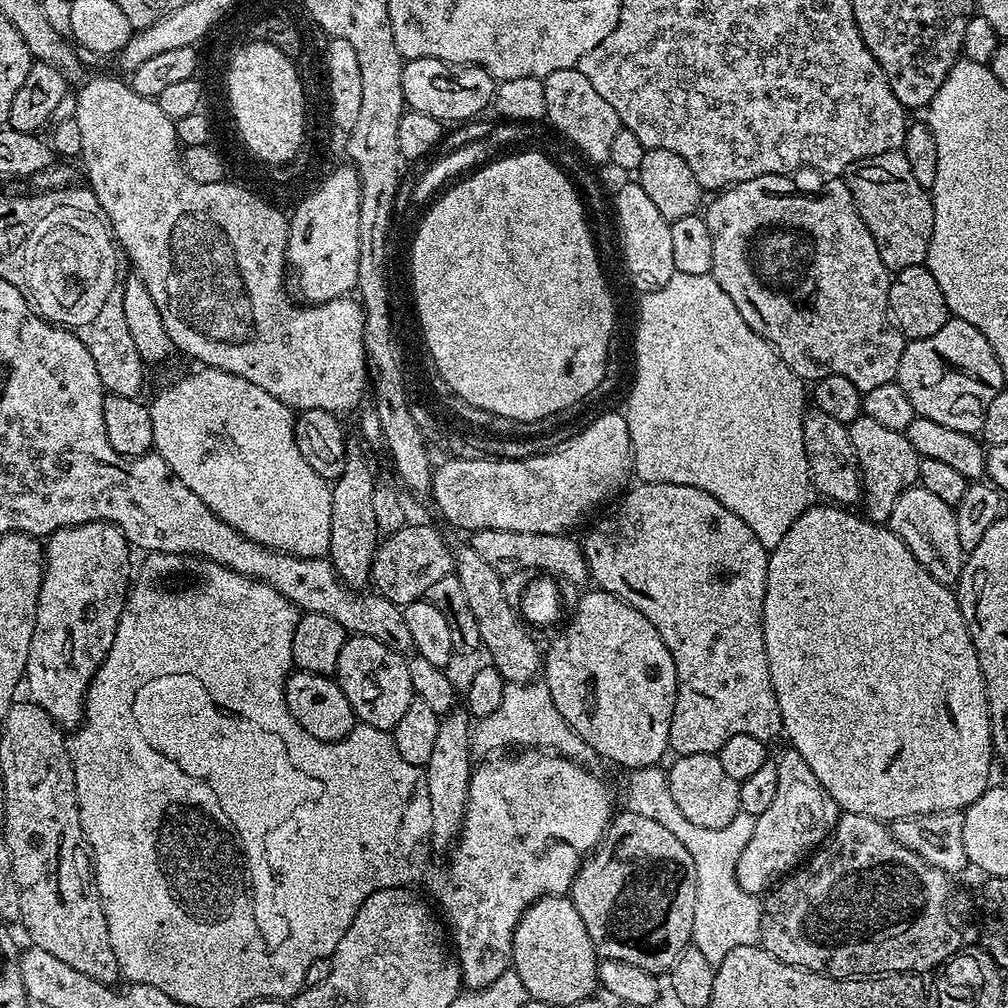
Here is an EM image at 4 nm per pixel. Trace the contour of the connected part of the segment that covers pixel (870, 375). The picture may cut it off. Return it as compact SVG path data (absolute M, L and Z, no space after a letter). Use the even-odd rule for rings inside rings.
M788 174L759 176L743 180L741 184L733 184L719 194L713 195L716 197L709 202L708 209L706 204L702 212L706 226L710 230L710 246L714 246L714 262L710 275L718 282L718 286L722 286L722 290L726 290L726 294L730 294L730 302L738 306L738 314L742 314L746 326L750 326L754 334L764 339L780 355L782 362L786 362L786 366L790 366L790 370L794 370L794 374L798 374L801 380L815 382L827 376L850 378L850 382L854 382L854 386L858 386L862 394L874 390L874 386L891 384L899 377L905 363L906 341L888 311L888 291L892 285L890 269L882 262L878 246L874 246L874 238L870 230L866 230L866 222L862 222L854 206L854 198L844 185L843 179L828 178L823 181L825 184L821 188L812 189L803 188L792 180L795 179Z

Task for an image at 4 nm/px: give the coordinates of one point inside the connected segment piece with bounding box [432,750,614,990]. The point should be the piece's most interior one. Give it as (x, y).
(531, 820)

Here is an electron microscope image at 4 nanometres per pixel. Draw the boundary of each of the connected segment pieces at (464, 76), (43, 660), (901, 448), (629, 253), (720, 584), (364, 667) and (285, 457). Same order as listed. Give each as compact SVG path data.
M414 58L402 70L402 94L405 105L418 114L430 114L441 122L472 120L494 100L497 81L477 64L448 64L438 58Z
M99 520L98 522L86 522L73 528L63 528L52 533L47 537L44 544L44 577L40 587L40 597L38 598L38 610L36 611L36 625L34 626L34 638L30 638L30 654L26 658L26 670L24 671L24 680L31 703L42 706L46 714L55 720L64 730L75 730L80 727L80 721L84 719L84 696L88 693L90 682L94 678L96 671L102 666L102 662L108 656L114 642L114 634L118 630L120 615L124 609L124 604L128 601L130 591L130 580L128 584L128 575L131 574L132 568L128 565L128 552L130 545L128 539L122 534L122 530L117 524L107 524Z
M861 414L852 421L848 425L848 433L856 460L860 463L863 515L873 522L887 521L888 515L894 510L894 502L898 502L900 495L919 481L922 458L914 446L910 446L905 433L889 430L869 416Z
M638 182L624 184L616 192L614 200L614 224L620 231L620 244L624 247L624 268L637 288L637 293L662 290L675 274L674 249L670 243L671 223L662 214L658 214L658 206L650 202L646 190Z
M643 482L635 486L623 493L624 501L605 520L589 530L582 547L591 583L596 583L593 585L599 591L613 592L641 612L650 626L658 630L674 658L676 705L670 722L669 749L677 757L716 754L726 738L734 738L734 734L750 734L750 738L772 742L776 735L781 735L782 714L770 682L764 641L769 549L758 542L754 530L734 510L726 510L706 490Z
M352 634L345 639L338 654L334 679L340 685L342 694L346 694L346 702L350 702L357 721L383 732L391 732L398 726L398 721L402 719L402 714L406 714L414 698L407 659L401 653L390 650L390 646L374 642L374 638Z
M203 366L197 367L197 369L197 372L182 377L177 384L162 389L153 400L150 400L148 409L150 410L150 422L154 426L153 449L168 463L170 470L174 470L174 474L178 474L178 478L182 478L182 482L186 482L186 486L190 486L190 490L194 490L194 494L198 494L198 498L202 498L202 502L206 502L206 506L211 512L216 514L222 522L232 526L236 532L240 532L247 540L253 540L255 544L261 544L278 552L286 552L289 556L323 557L328 551L331 538L330 484L309 466L306 458L302 458L302 454L298 450L293 409L278 402L278 398L274 398L274 394L266 394L266 390L262 390L262 386L254 386L254 382L246 382L246 378L238 378L238 374L230 374L217 368Z

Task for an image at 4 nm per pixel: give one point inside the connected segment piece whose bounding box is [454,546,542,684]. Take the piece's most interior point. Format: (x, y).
(512, 650)

